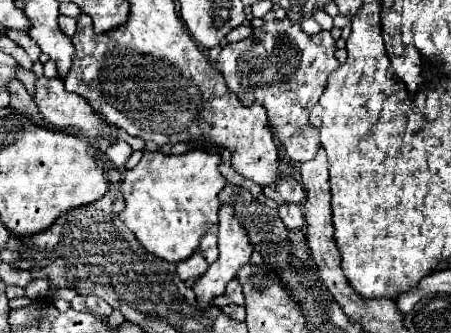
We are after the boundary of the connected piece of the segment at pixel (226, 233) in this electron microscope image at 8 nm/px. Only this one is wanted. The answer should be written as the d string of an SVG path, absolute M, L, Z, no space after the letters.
M222 204L218 216L220 216L220 222L218 222L218 252L220 252L220 254L218 254L218 260L216 260L214 264L210 264L208 270L206 270L206 274L204 274L202 278L198 278L196 284L194 284L194 292L196 292L196 296L198 296L198 302L200 302L204 308L210 306L210 300L212 300L212 298L216 298L216 296L220 296L220 294L224 292L226 284L228 284L230 280L234 280L236 272L250 260L250 256L252 256L252 252L254 252L254 248L252 248L252 244L250 244L250 238L246 236L246 230L242 228L242 222L240 222L238 216L234 214L232 204Z

